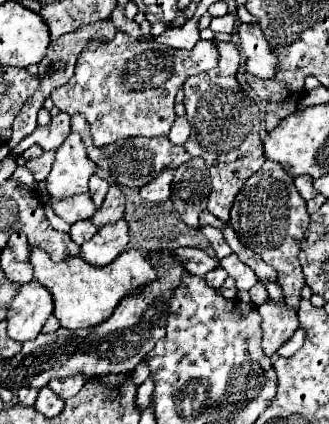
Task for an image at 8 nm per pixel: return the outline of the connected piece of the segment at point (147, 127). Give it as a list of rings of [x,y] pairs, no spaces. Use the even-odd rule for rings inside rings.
[[[122,31],[110,43],[88,43],[78,55],[70,81],[52,93],[54,105],[68,113],[82,113],[92,129],[94,145],[110,145],[122,137],[168,135],[174,113],[174,97],[186,77],[210,71],[218,65],[214,41],[200,39],[190,51],[166,49],[156,41],[138,41]]]

